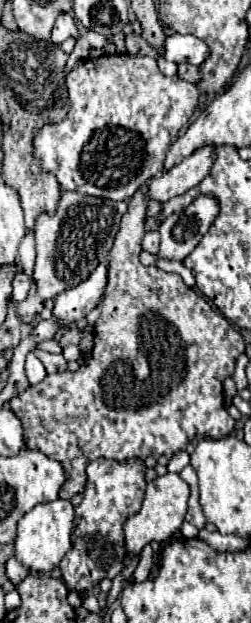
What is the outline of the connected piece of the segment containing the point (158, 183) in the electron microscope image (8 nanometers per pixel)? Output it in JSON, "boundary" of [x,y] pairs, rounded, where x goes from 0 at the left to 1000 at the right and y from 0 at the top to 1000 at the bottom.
{"boundary":[[[853,233],[797,236],[685,274],[645,278],[637,284],[606,284],[590,291],[598,316],[661,326],[669,319],[781,300],[837,278],[837,268],[853,265],[853,242],[861,242]]]}

